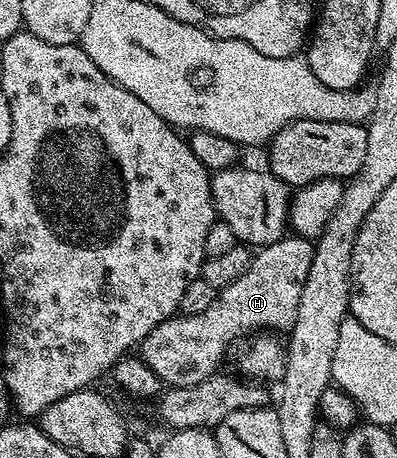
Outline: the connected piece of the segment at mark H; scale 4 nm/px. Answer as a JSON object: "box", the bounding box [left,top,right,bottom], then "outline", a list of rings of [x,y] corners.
{"box":[140,233,314,387],"outline":[[[293,233],[287,234],[272,245],[257,248],[253,252],[248,269],[240,273],[240,277],[236,277],[232,285],[221,288],[215,294],[212,305],[204,309],[204,313],[179,313],[173,319],[166,319],[160,325],[156,325],[156,329],[152,329],[148,337],[144,337],[140,345],[140,357],[166,387],[187,387],[212,377],[221,368],[218,366],[221,365],[222,358],[229,353],[233,343],[241,344],[255,333],[289,332],[296,321],[296,309],[300,309],[300,293],[304,293],[304,281],[308,277],[308,269],[312,269],[313,256],[314,243]]]}

